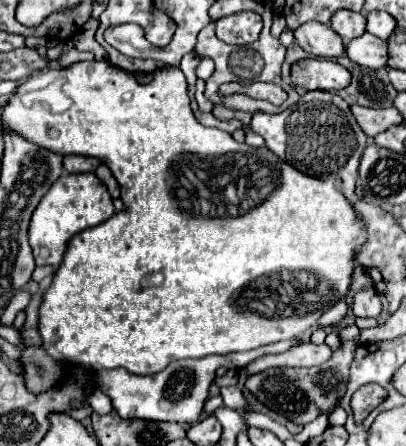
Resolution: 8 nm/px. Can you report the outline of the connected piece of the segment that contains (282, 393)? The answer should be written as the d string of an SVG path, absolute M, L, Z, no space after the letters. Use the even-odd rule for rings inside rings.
M346 326L338 332L340 348L332 354L326 364L312 366L312 368L268 368L260 374L252 374L246 380L246 388L268 408L284 414L288 420L304 426L308 424L308 406L294 404L294 400L308 400L310 410L318 410L320 414L338 406L340 398L346 392L346 380L350 376L350 362L354 358L354 350L360 344L360 330L358 326Z

